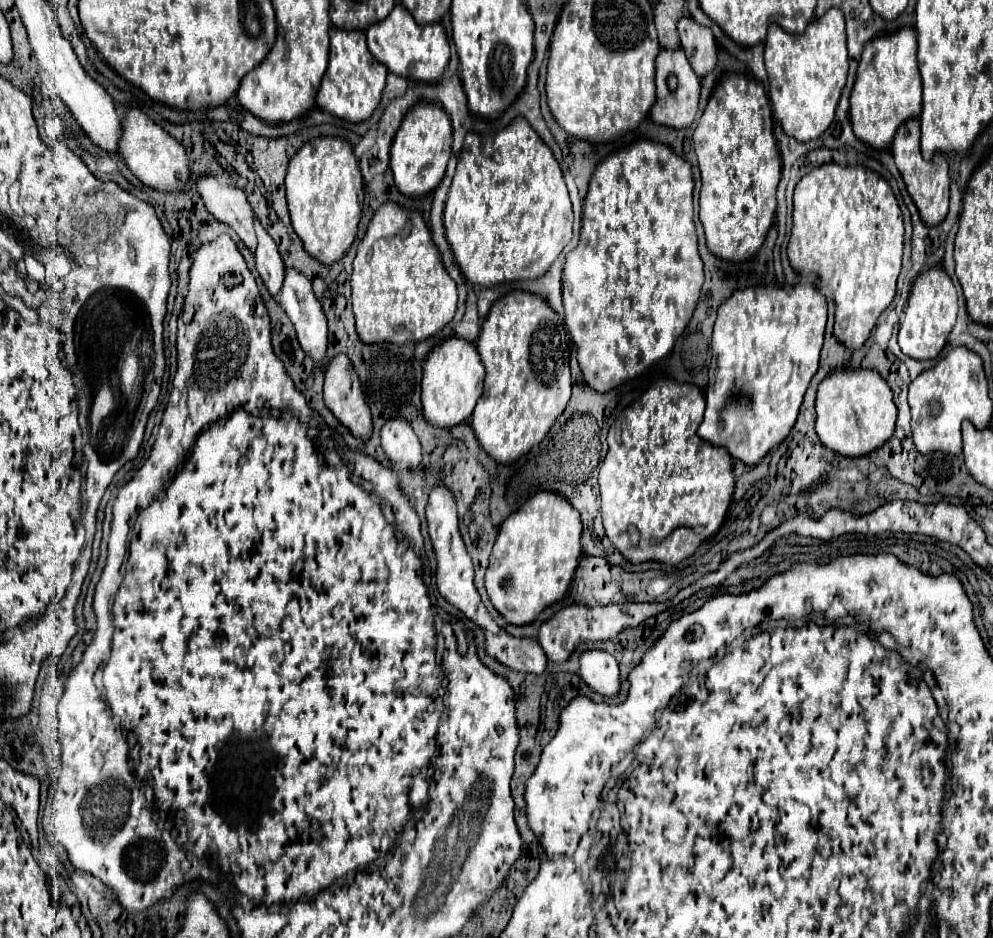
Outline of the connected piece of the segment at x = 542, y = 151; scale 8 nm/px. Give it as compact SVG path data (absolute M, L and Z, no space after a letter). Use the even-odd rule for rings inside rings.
M523 117L493 133L465 137L445 203L445 231L463 275L483 287L537 279L559 257L573 231L563 171Z

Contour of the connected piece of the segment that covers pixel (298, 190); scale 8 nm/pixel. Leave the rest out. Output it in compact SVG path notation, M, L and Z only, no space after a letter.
M341 137L307 141L289 161L285 189L291 223L305 251L325 265L339 261L357 235L363 201L363 177L351 143Z

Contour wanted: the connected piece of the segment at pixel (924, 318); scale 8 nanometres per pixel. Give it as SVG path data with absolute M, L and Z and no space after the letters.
M933 267L921 273L911 289L907 307L903 311L903 323L899 325L899 347L905 355L925 361L935 359L947 343L947 337L957 317L957 291L949 275L941 267Z

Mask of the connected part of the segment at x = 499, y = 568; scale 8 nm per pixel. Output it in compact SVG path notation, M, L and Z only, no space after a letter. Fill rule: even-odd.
M539 491L499 527L485 587L491 603L513 625L527 625L551 603L563 599L581 557L581 517L559 493Z

